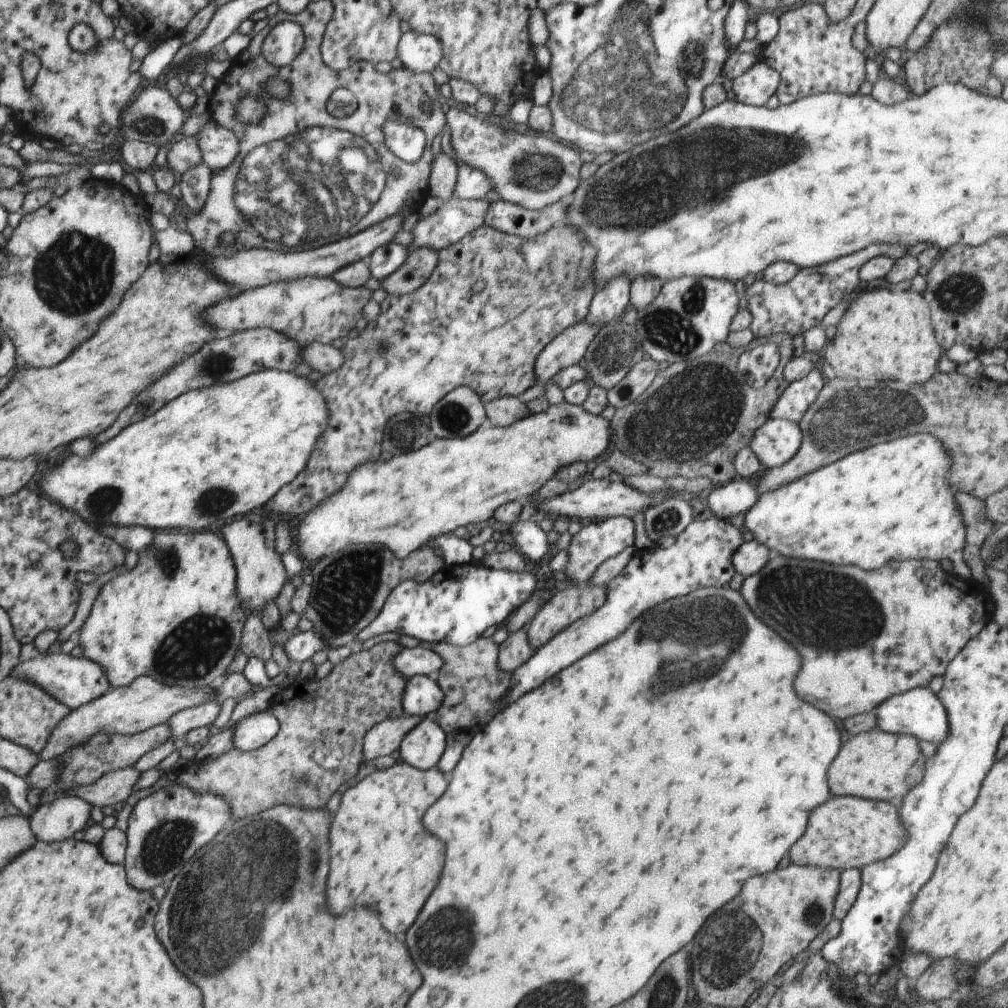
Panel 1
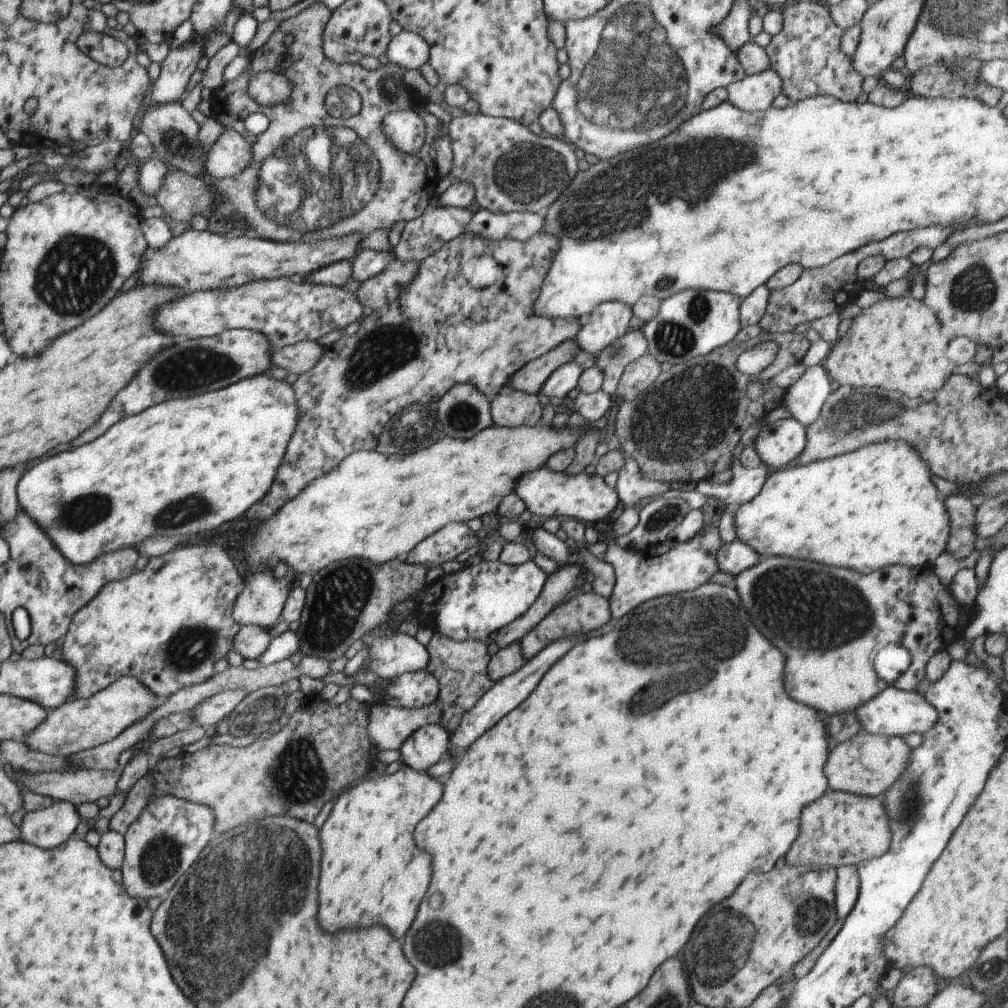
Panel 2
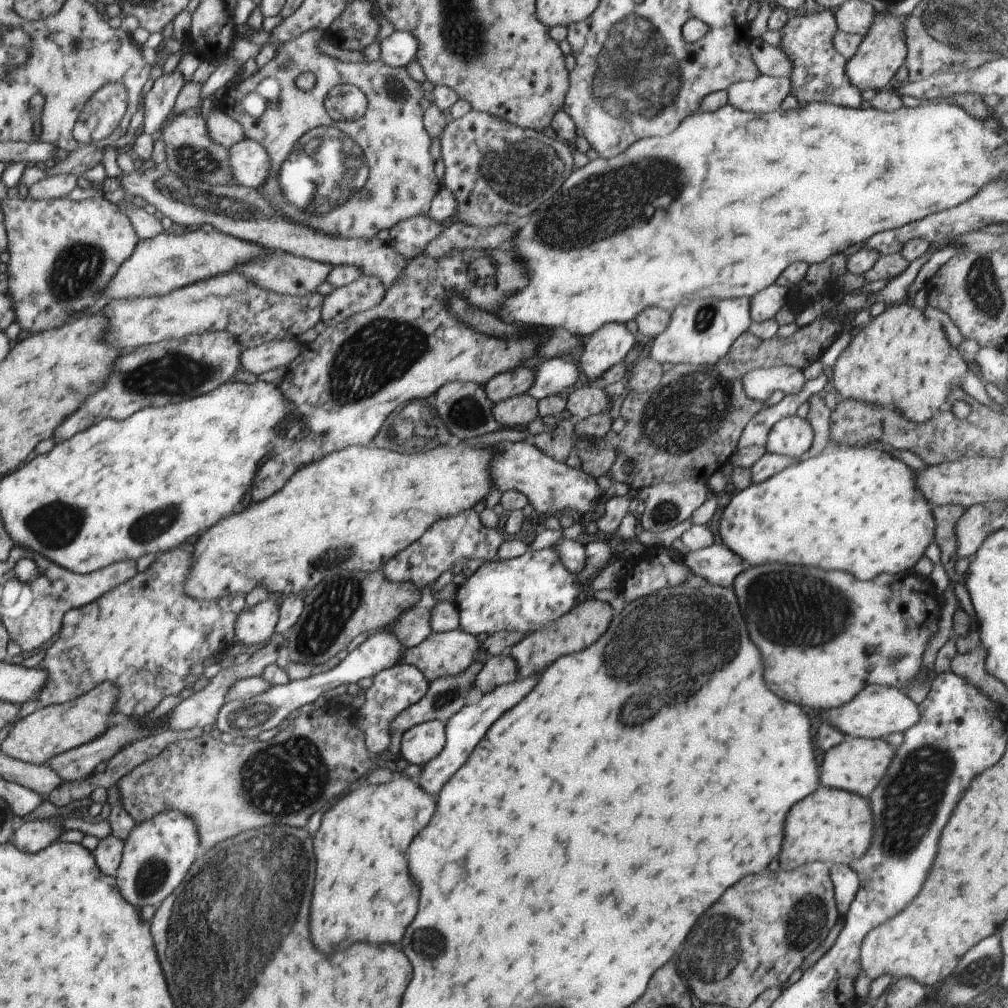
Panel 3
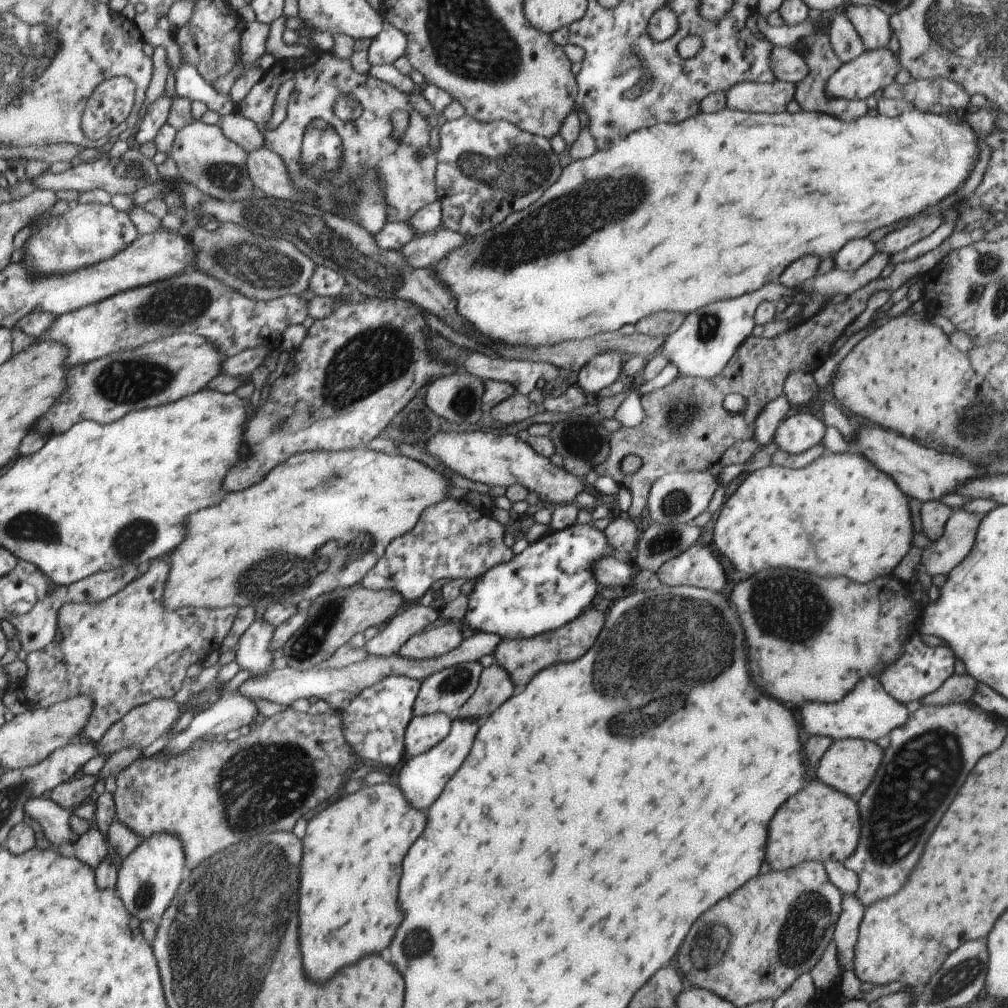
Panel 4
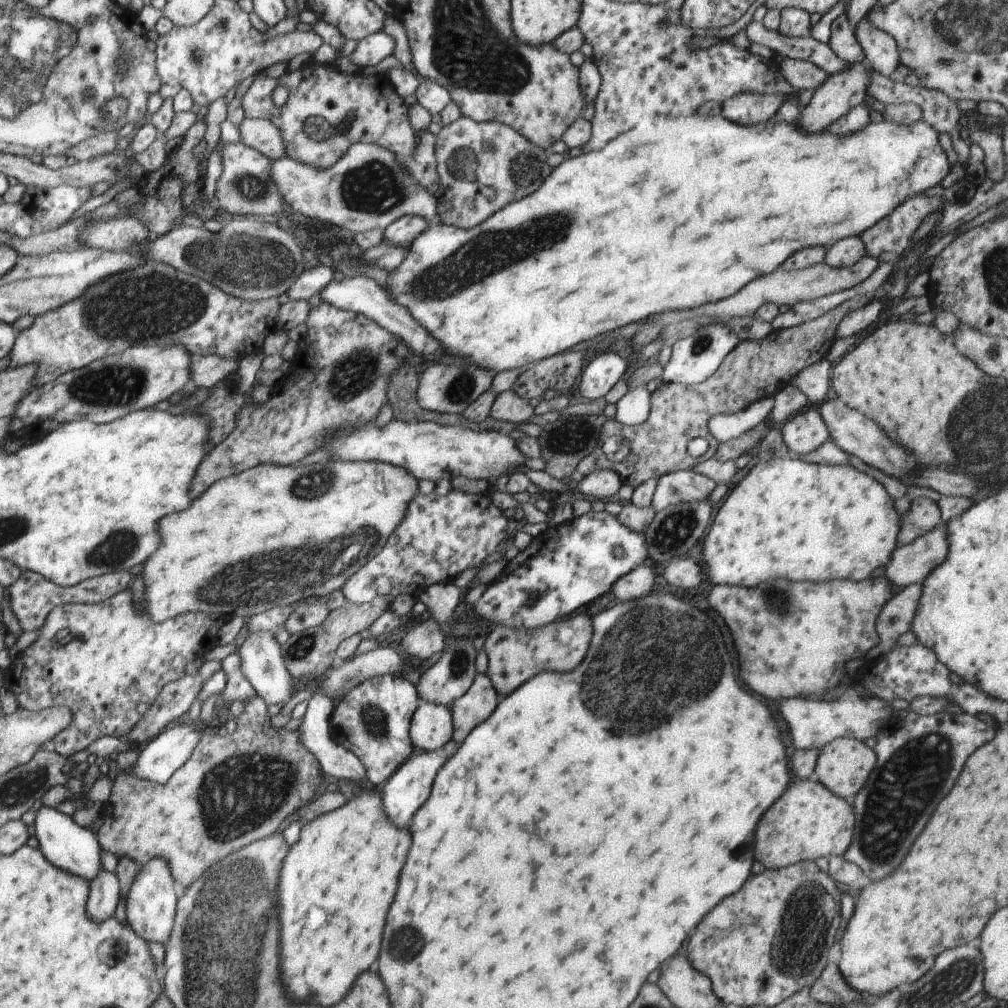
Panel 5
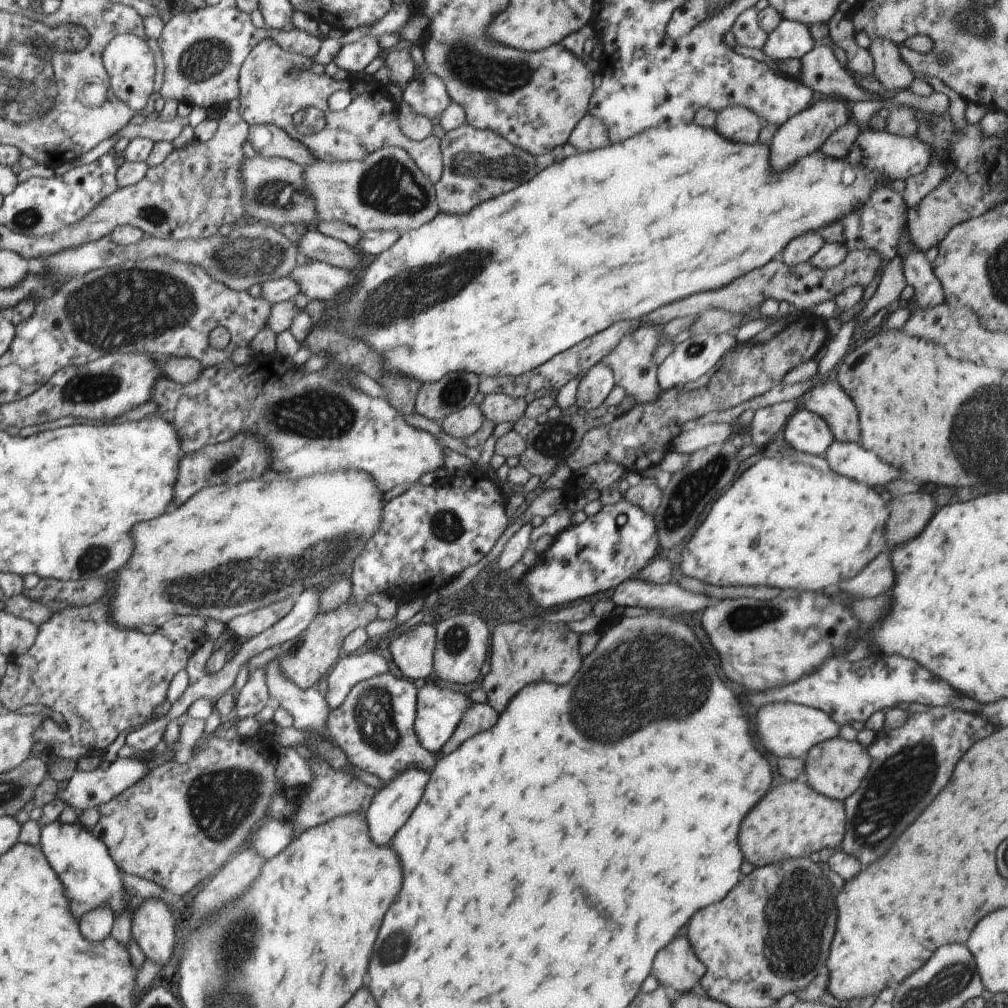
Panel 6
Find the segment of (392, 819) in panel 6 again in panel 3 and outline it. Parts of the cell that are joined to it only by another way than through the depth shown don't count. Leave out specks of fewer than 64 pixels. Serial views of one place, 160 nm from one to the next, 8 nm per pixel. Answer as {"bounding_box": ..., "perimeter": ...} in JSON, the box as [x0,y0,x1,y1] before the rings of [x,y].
{"bounding_box":[416,672,542,795],"perimeter":[[[542,672],[536,673],[530,677],[519,676],[514,682],[497,686],[494,690],[483,694],[482,698],[476,704],[464,705],[452,718],[449,718],[446,724],[446,740],[444,748],[440,751],[436,758],[427,762],[423,766],[422,775],[416,782],[428,794],[434,795],[442,790],[442,787],[452,774],[468,760],[470,754],[484,734],[488,732],[488,726],[492,726],[508,709],[517,705],[528,693],[536,686]]]}

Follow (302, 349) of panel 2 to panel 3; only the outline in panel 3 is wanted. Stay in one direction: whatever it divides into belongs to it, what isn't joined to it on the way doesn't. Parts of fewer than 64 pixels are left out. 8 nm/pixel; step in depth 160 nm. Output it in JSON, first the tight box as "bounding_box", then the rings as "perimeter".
{"bounding_box":[240,339,302,375],"perimeter":[[[297,339],[270,340],[260,346],[244,349],[240,367],[255,375],[274,368],[287,368],[301,354],[302,346]]]}

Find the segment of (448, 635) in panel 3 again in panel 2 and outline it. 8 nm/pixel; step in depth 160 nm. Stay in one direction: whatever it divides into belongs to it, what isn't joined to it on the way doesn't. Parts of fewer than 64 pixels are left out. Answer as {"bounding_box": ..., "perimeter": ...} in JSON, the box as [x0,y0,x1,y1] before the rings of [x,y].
{"bounding_box":[425,632,496,734],"perimeter":[[[435,632],[430,643],[425,647],[430,658],[426,670],[430,674],[433,674],[439,682],[437,704],[441,710],[441,719],[438,723],[440,726],[443,726],[444,730],[447,730],[449,734],[452,734],[457,729],[462,717],[478,702],[479,694],[488,692],[496,684],[487,673],[488,662],[491,660],[487,647],[488,642],[478,640],[458,642],[458,640],[446,638],[446,636],[440,634],[440,632]]]}

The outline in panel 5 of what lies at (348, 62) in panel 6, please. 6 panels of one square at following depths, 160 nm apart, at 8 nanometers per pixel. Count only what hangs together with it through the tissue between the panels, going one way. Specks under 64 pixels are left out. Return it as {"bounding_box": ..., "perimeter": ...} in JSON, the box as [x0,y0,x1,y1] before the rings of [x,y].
{"bounding_box":[350,32,394,68],"perimeter":[[[378,32],[350,45],[350,62],[361,68],[376,66],[394,52],[394,38],[386,32]]]}

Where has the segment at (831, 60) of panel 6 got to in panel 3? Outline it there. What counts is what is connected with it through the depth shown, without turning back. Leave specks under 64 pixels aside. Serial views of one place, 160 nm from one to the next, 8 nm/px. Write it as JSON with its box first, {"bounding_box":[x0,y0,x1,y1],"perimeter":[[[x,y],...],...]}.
{"bounding_box":[748,38,791,77],"perimeter":[[[753,38],[748,45],[748,50],[760,74],[788,77],[791,73],[791,60],[786,53],[780,48],[768,44],[762,38]]]}

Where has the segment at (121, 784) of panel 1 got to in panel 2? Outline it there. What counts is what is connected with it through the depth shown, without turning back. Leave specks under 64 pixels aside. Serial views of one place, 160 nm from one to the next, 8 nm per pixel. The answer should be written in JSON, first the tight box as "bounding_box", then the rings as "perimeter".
{"bounding_box":[14,763,123,806],"perimeter":[[[119,763],[115,770],[104,769],[79,769],[78,771],[58,772],[49,771],[41,774],[24,774],[14,770],[18,780],[25,786],[26,791],[48,796],[55,801],[66,801],[78,806],[85,802],[97,802],[102,797],[113,796],[116,786],[119,785],[120,776],[123,774],[123,764]]]}

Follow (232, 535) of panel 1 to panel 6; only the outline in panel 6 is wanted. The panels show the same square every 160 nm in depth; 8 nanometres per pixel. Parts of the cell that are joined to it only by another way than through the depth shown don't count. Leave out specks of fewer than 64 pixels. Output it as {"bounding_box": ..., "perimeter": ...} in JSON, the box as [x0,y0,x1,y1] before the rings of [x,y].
{"bounding_box":[265,656,330,738],"perimeter":[[[278,656],[274,657],[271,661],[266,660],[265,666],[265,683],[269,692],[271,704],[276,708],[282,707],[286,709],[293,716],[293,725],[305,731],[312,731],[313,733],[322,735],[324,738],[327,736],[327,720],[329,715],[330,706],[326,699],[320,694],[316,688],[308,687],[302,689],[296,684],[292,684],[286,674],[283,673],[279,665]]]}

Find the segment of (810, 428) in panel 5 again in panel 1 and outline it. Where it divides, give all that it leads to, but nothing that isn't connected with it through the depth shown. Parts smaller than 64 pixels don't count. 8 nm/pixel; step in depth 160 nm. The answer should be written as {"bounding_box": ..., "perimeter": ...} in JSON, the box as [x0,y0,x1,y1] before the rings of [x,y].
{"bounding_box":[749,418,803,469],"perimeter":[[[768,418],[754,431],[749,446],[763,469],[771,469],[788,462],[798,452],[802,441],[803,432],[799,423]]]}

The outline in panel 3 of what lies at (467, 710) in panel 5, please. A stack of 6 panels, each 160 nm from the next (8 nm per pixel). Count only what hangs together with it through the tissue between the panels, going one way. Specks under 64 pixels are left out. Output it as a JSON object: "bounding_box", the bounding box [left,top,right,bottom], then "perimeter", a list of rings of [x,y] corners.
{"bounding_box":[474,652,520,694],"perimeter":[[[506,652],[502,656],[488,659],[475,678],[474,684],[486,694],[497,686],[514,682],[520,676],[518,672],[516,661]]]}

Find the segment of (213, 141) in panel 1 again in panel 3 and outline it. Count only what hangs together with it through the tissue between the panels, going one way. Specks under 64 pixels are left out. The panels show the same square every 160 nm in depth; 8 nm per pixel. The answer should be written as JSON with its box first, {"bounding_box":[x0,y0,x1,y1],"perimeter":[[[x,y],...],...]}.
{"bounding_box":[228,140,270,189],"perimeter":[[[240,140],[228,152],[235,184],[253,189],[264,186],[266,178],[270,176],[270,156],[258,142]]]}

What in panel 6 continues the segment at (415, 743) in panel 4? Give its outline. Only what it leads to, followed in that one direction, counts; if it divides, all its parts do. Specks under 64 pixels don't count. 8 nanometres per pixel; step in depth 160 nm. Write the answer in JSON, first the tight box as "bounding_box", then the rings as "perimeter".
{"bounding_box":[414,682,481,754],"perimeter":[[[430,682],[418,689],[417,713],[415,716],[414,730],[419,743],[428,752],[440,754],[441,748],[448,742],[454,730],[457,729],[464,711],[474,702],[480,701],[481,695],[462,694],[449,688],[440,688],[436,682]]]}

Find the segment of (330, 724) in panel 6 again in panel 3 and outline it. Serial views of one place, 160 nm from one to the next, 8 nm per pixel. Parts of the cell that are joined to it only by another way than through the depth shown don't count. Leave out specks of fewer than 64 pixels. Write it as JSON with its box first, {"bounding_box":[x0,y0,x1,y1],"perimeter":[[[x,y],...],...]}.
{"bounding_box":[356,664,429,756],"perimeter":[[[398,664],[374,675],[372,685],[366,691],[366,703],[356,711],[356,724],[364,731],[365,743],[372,756],[376,756],[391,744],[391,722],[403,710],[416,704],[429,689],[429,680],[414,665]]]}

